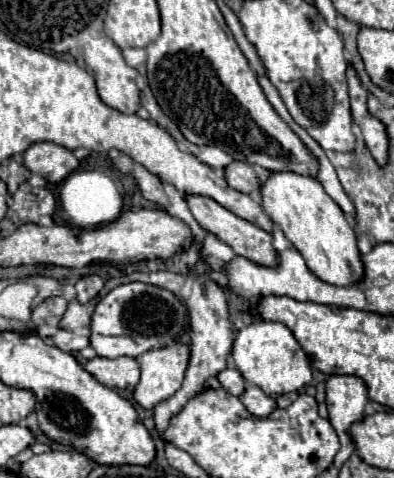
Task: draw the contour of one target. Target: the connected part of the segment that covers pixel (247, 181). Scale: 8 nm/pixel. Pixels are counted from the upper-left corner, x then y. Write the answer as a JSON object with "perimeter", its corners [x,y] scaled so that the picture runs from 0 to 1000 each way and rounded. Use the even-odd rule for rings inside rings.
{"perimeter":[[[586,339],[576,351],[571,351],[571,372],[576,372],[576,385],[617,406],[637,406],[647,397],[662,397],[668,381],[662,372],[652,368],[652,360],[627,343],[627,339]]]}

